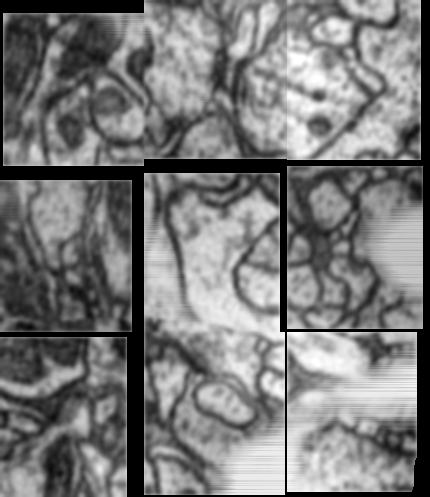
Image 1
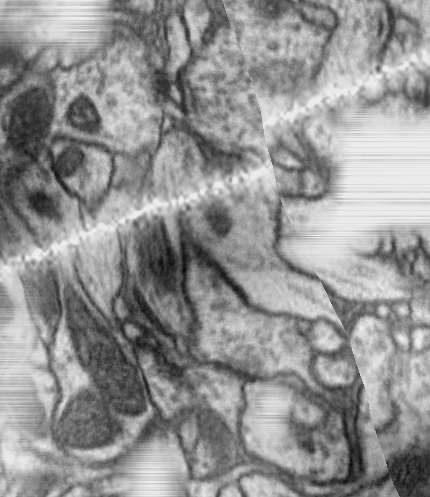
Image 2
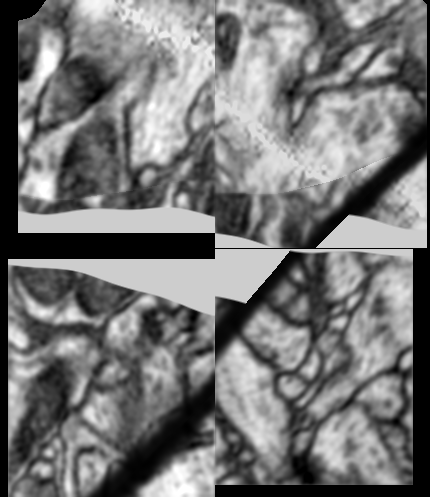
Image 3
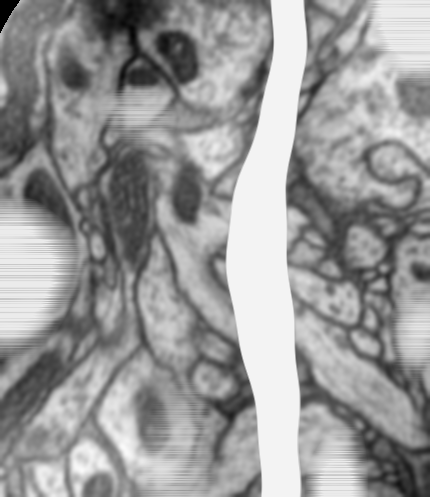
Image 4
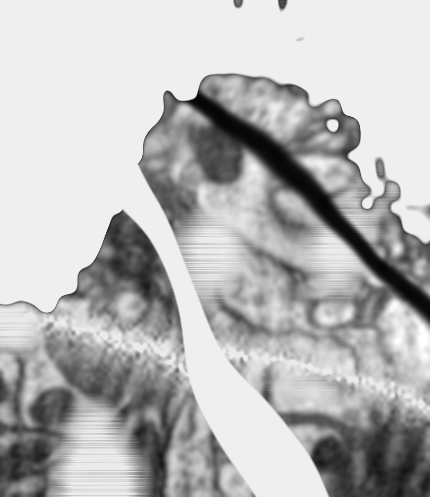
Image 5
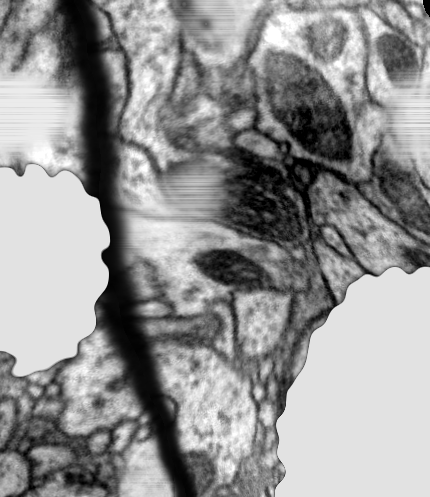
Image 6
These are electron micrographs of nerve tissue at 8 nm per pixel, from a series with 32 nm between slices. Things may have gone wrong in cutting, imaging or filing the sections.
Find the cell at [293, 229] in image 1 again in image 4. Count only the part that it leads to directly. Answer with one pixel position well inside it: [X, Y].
[312, 236]

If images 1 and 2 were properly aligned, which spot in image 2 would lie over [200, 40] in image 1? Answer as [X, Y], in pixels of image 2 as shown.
[134, 71]

